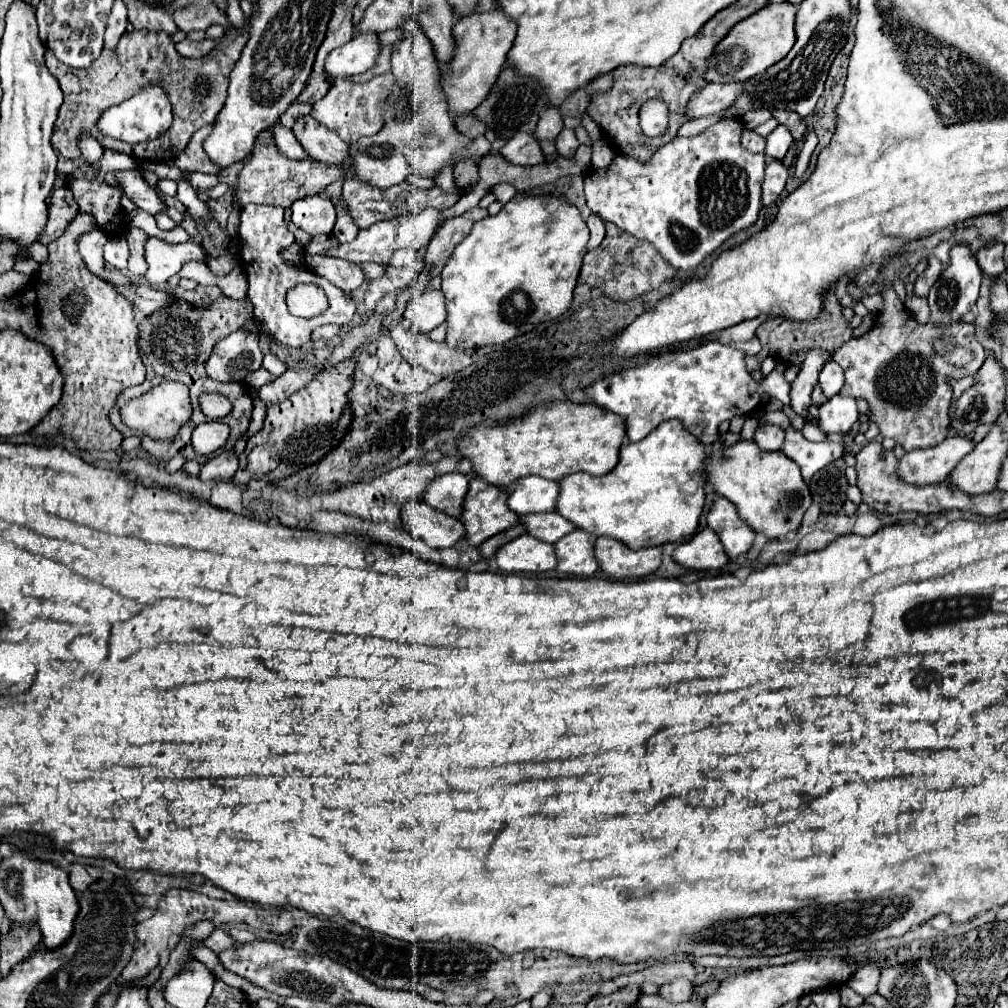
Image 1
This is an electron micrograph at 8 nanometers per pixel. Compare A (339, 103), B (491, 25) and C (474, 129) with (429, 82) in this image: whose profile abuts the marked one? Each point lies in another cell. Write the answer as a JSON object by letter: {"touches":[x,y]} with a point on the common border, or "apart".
{"A":{"touches":[372,134]},"B":{"touches":[446,97]},"C":{"touches":[460,132]}}

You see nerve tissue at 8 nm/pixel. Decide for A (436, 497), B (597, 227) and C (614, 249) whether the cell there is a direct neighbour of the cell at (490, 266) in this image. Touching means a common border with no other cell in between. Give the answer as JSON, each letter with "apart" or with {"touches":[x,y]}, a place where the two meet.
{"A":"apart","B":{"touches":[588,234]},"C":{"touches":[581,266]}}

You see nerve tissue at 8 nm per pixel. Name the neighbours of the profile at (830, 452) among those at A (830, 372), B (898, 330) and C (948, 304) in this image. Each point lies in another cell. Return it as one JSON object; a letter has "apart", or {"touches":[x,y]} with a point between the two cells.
{"A":"apart","B":"apart","C":"apart"}

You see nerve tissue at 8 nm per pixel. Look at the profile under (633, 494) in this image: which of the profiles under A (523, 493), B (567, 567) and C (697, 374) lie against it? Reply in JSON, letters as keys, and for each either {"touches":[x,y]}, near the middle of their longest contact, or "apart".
{"A":{"touches":[559,496]},"B":{"touches":[587,531]},"C":{"touches":[683,426]}}

